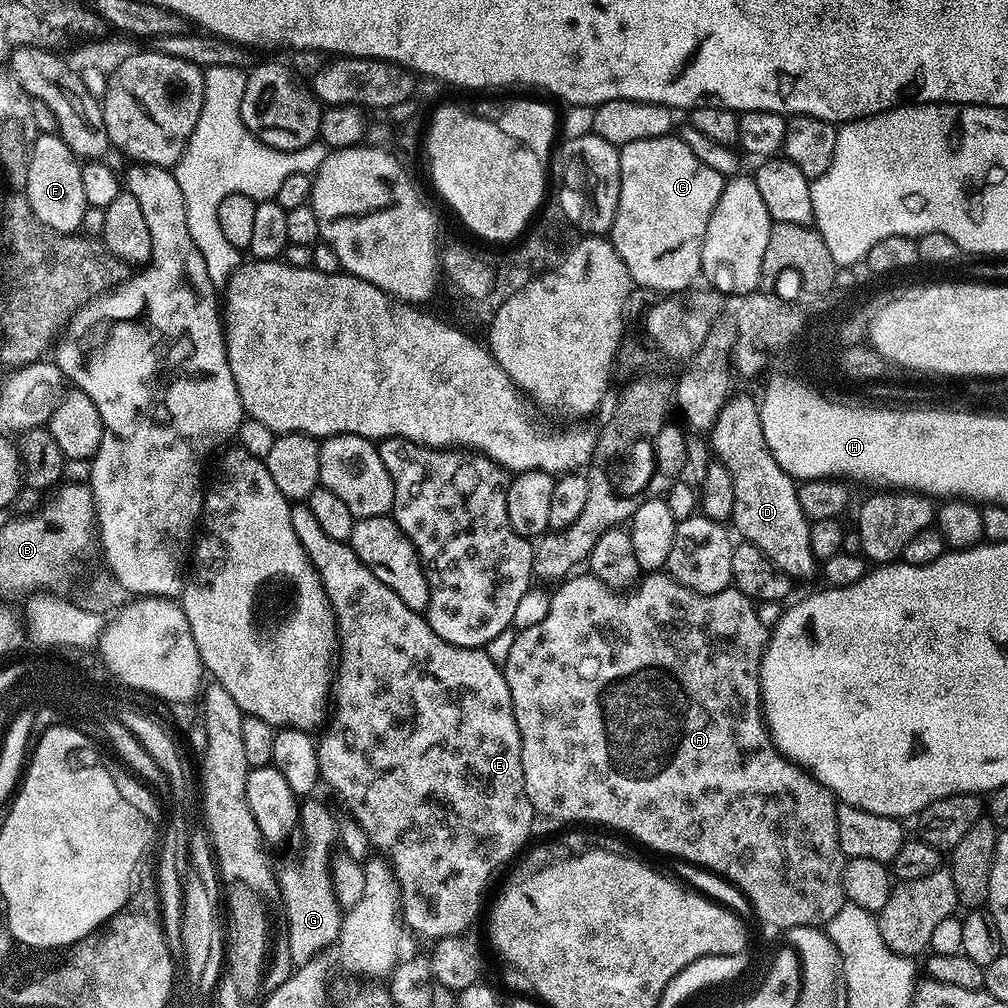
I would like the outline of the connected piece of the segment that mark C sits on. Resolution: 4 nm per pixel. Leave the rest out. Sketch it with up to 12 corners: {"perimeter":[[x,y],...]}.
{"perimeter":[[669,134],[620,148],[633,285],[691,289],[726,177]]}

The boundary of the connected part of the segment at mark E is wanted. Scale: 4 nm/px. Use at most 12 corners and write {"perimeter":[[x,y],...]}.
{"perimeter":[[290,523],[342,649],[320,779],[402,920],[469,931],[531,837],[510,686]]}

